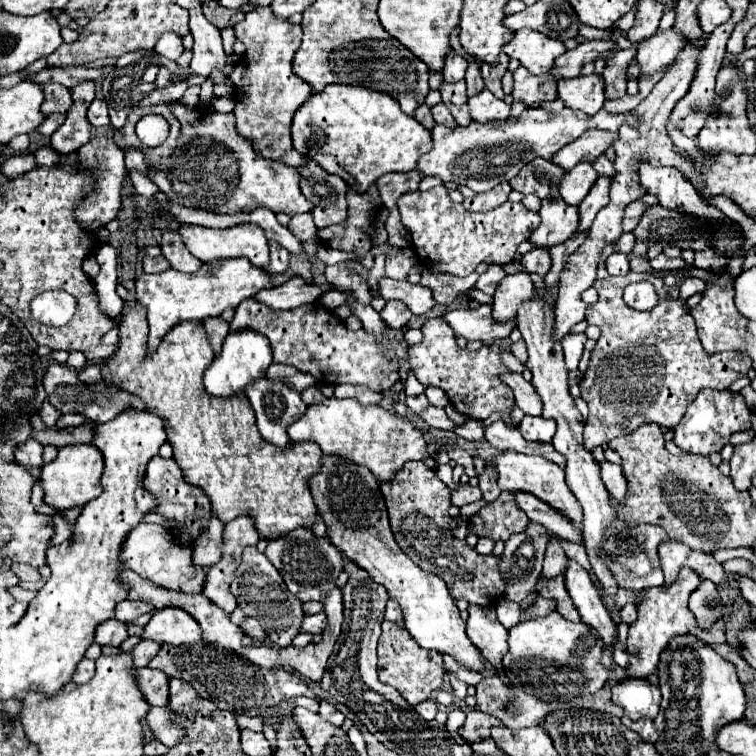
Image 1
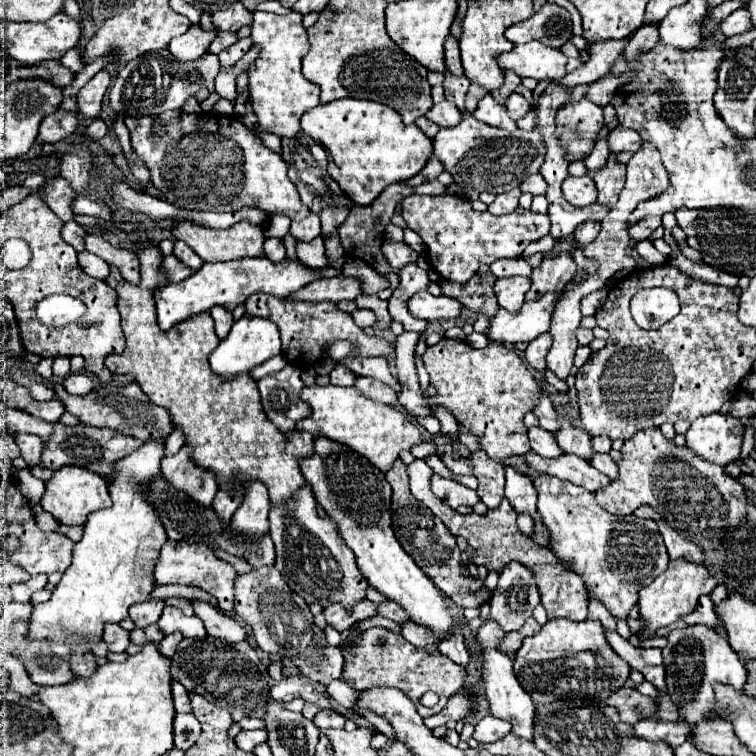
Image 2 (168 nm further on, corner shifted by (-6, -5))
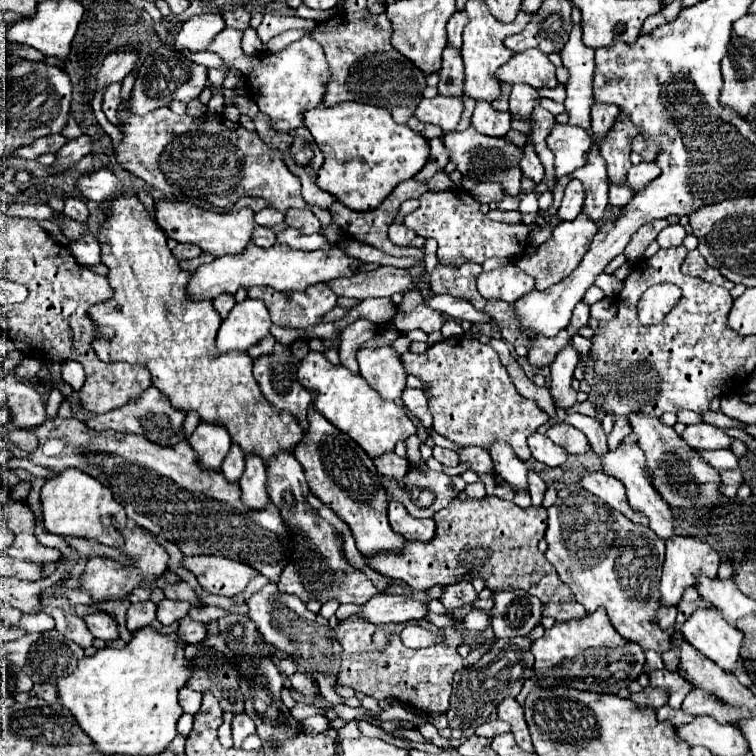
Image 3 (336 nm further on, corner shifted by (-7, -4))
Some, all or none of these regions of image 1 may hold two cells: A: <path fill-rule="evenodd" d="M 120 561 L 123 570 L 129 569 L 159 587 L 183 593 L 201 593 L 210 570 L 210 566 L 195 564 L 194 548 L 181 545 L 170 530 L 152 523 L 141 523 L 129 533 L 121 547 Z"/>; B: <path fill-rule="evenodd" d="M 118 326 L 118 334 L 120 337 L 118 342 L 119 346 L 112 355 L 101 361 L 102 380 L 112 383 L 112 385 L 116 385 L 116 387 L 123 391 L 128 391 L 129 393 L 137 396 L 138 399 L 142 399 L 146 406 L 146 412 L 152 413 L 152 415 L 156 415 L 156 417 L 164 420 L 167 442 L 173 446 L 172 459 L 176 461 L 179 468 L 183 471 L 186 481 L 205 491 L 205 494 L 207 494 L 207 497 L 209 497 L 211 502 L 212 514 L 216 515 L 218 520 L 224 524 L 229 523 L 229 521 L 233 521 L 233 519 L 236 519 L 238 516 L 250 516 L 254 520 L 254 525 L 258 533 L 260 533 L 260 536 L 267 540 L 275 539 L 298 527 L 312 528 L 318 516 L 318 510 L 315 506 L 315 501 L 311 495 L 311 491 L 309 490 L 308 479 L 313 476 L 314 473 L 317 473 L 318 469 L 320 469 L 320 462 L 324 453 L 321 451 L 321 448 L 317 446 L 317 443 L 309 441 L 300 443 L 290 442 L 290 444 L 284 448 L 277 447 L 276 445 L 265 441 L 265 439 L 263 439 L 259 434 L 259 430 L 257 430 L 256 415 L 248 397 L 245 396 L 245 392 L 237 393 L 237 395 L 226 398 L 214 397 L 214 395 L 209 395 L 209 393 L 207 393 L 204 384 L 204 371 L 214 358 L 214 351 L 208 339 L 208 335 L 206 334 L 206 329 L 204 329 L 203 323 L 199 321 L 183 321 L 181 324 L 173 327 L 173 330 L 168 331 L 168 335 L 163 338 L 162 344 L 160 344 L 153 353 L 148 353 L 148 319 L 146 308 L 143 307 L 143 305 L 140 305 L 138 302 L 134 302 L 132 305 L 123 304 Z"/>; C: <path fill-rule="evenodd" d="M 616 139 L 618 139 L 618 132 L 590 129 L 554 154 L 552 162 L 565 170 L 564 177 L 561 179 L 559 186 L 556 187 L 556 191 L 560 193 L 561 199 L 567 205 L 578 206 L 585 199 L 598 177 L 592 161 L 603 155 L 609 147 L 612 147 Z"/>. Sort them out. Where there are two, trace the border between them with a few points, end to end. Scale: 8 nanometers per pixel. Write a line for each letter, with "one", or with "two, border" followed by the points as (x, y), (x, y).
A: one
B: one
C: two, border (591, 162), (579, 161), (572, 168), (565, 171)

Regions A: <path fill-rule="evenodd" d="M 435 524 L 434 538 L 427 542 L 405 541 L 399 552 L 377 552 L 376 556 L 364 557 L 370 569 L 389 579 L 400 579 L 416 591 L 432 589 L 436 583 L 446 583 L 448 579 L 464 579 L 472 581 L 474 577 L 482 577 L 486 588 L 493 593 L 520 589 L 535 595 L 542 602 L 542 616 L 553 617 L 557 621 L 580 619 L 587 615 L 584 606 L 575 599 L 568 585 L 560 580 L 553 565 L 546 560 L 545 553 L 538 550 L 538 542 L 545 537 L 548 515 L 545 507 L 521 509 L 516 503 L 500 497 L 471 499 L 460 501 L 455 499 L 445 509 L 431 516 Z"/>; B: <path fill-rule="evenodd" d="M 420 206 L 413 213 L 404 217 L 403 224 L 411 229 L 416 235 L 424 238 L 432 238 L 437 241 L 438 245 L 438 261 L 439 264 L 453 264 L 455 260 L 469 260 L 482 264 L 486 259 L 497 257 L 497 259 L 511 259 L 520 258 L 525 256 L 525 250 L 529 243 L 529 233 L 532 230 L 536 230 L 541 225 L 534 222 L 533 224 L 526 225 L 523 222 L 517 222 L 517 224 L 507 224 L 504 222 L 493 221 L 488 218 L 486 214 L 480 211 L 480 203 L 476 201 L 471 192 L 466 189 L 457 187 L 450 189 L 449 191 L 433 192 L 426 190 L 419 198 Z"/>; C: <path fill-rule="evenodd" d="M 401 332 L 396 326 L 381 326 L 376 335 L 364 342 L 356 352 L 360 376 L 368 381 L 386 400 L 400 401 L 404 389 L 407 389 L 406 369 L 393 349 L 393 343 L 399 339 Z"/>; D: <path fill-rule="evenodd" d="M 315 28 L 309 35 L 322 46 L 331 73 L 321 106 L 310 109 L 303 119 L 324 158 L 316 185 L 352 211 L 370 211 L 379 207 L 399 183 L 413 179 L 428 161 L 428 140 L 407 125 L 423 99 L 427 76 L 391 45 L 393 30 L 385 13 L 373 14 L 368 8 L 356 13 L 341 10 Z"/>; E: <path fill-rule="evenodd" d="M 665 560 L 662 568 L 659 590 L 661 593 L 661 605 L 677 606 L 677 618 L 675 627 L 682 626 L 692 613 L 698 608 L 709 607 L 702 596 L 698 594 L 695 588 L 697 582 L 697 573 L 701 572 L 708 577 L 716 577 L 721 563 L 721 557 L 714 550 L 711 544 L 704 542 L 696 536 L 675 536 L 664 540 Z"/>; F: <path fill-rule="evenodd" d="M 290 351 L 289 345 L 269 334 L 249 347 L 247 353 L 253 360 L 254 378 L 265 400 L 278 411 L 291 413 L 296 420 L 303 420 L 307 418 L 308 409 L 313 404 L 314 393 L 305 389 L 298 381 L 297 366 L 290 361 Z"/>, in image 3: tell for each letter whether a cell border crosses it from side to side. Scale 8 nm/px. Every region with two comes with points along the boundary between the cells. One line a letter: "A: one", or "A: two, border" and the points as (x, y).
A: one
B: one
C: one
D: two, border (321, 106), (332, 106), (344, 101), (366, 102), (384, 108), (395, 122), (406, 124)
E: two, border (694, 586), (687, 587), (683, 591), (677, 606)
F: two, border (277, 340), (269, 353), (262, 354), (253, 360)

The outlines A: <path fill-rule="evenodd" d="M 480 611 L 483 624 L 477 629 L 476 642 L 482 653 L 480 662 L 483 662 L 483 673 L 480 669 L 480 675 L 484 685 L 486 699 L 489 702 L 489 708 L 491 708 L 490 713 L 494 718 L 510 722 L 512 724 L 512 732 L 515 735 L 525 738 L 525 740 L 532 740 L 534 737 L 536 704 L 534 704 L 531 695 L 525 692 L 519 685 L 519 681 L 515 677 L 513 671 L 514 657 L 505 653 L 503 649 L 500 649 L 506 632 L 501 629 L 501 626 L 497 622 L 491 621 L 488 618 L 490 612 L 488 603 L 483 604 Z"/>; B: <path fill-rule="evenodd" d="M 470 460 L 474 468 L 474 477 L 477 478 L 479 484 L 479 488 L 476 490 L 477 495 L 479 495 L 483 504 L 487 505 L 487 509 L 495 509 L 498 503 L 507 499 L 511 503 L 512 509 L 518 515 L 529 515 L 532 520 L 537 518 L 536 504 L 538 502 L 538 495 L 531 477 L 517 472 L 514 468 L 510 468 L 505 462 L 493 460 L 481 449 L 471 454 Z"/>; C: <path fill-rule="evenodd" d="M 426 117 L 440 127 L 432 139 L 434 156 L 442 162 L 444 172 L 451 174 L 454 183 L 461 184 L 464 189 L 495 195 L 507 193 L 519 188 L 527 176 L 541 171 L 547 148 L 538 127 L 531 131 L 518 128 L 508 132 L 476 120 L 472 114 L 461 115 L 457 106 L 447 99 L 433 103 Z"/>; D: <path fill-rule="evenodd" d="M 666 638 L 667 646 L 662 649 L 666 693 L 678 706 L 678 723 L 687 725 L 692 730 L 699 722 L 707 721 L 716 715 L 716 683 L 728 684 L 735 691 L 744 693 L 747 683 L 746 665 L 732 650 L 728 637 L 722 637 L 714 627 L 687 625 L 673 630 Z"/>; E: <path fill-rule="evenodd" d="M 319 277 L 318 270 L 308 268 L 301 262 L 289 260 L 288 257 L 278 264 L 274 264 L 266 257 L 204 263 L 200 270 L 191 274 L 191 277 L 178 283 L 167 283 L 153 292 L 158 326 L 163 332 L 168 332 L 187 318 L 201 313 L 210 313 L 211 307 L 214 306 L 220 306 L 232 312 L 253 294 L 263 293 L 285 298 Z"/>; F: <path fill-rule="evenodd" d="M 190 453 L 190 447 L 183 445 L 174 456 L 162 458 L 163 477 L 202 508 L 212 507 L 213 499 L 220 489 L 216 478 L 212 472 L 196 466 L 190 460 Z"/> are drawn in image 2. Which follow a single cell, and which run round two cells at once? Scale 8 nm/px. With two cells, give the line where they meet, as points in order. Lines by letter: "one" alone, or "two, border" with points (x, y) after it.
A: one
B: two, border (506, 465), (504, 468), (505, 480), (503, 487), (505, 498)
C: two, border (464, 115), (455, 125), (440, 127)
D: one
E: one
F: one

